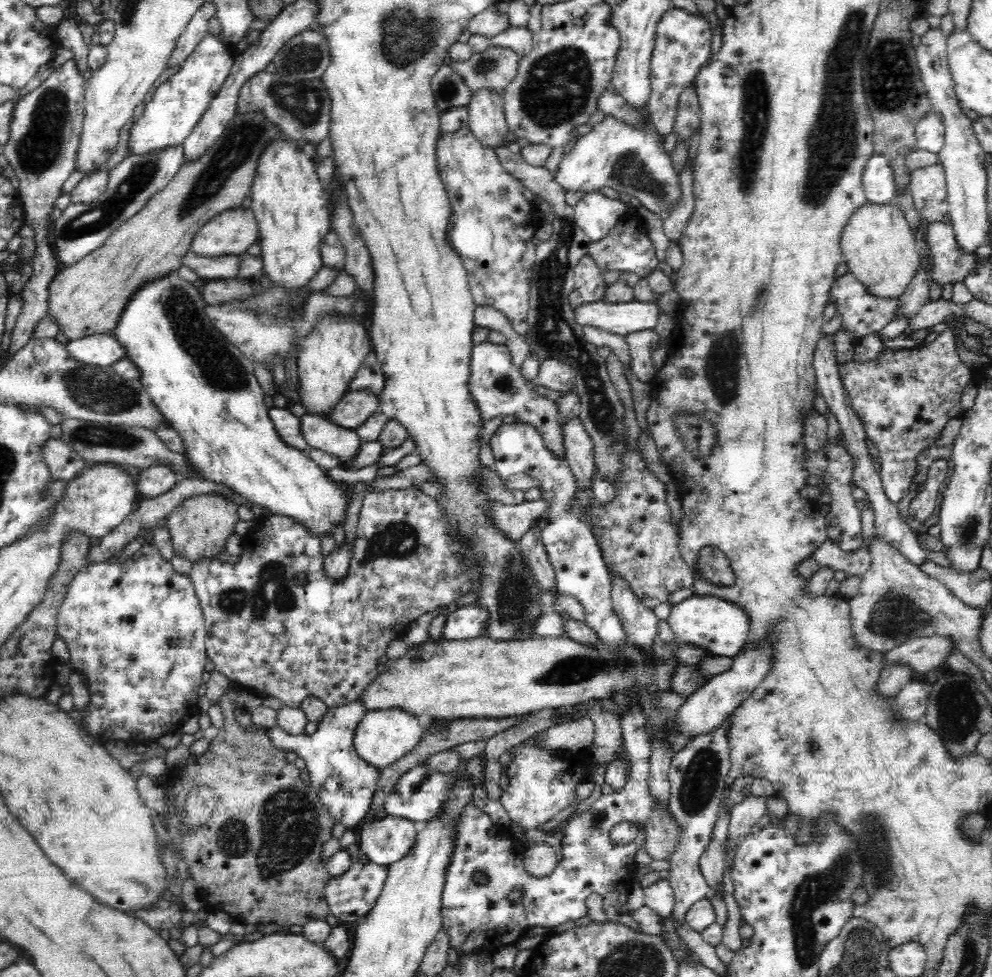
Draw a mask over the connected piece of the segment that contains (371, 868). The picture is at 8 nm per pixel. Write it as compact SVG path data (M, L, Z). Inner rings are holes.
M372 862L352 863L348 872L339 878L331 878L326 884L324 900L328 904L329 913L344 926L354 924L358 920L362 921L378 901L387 877L388 867L379 867L378 864Z

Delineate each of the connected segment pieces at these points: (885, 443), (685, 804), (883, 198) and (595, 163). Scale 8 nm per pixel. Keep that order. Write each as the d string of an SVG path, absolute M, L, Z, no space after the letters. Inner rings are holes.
M950 329L932 342L912 349L886 350L866 362L839 364L839 378L851 399L851 408L862 422L867 438L876 444L882 459L883 490L895 505L909 493L916 474L915 458L938 438L952 417L960 417L962 392L974 372L958 357Z
M728 714L724 722L720 722L712 732L704 732L696 736L688 746L681 748L681 751L678 751L671 759L668 772L671 792L668 808L678 825L678 842L669 860L670 872L667 878L675 899L674 912L670 918L679 924L686 925L684 921L689 909L697 901L705 899L711 890L700 873L698 861L710 842L710 834L716 824L718 806L722 803L721 798L727 787L731 766L727 730L732 715Z
M876 153L866 162L861 181L867 202L872 204L888 203L897 194L891 166Z
M648 106L636 107L635 112L641 118L639 125L632 125L613 115L606 115L603 121L592 125L590 132L581 136L572 150L562 157L553 177L565 194L579 191L592 193L606 187L612 188L618 193L637 198L641 206L664 219L680 202L679 175L672 167L670 155L664 151Z

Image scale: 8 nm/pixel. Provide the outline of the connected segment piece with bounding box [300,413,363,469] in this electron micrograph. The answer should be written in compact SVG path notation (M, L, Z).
M305 414L300 418L300 431L308 450L320 450L336 458L340 468L350 468L363 443L355 430L336 425L318 414Z

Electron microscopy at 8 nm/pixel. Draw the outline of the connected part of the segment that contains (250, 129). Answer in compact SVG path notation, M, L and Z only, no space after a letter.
M246 112L246 114L236 114L228 123L228 126L222 133L222 136L219 136L219 139L215 141L215 143L211 145L211 147L208 148L206 152L202 154L202 156L183 163L179 168L179 171L174 175L174 178L172 178L172 180L170 180L170 182L166 185L166 188L160 190L158 193L155 193L150 200L143 205L142 209L135 213L134 216L130 217L130 220L123 221L122 224L120 224L118 228L116 228L114 232L112 232L110 236L103 241L102 245L88 253L86 256L83 256L82 260L78 260L76 264L67 265L66 267L60 269L58 274L56 274L56 276L50 281L48 287L49 311L47 312L47 315L53 316L54 320L57 320L59 331L66 336L68 342L71 340L86 338L86 336L92 336L92 334L106 334L111 332L117 325L121 312L124 311L126 306L128 306L128 302L132 300L132 296L134 296L136 292L140 291L142 287L148 284L148 282L154 282L154 280L165 278L169 272L177 271L182 265L181 258L187 253L190 245L193 242L193 236L196 235L197 232L200 231L210 219L213 219L221 212L240 207L242 201L249 196L250 188L257 169L258 159L261 158L265 148L268 147L270 143L274 142L276 138L280 138L280 136L283 136L281 130L275 124L272 124L261 112Z

